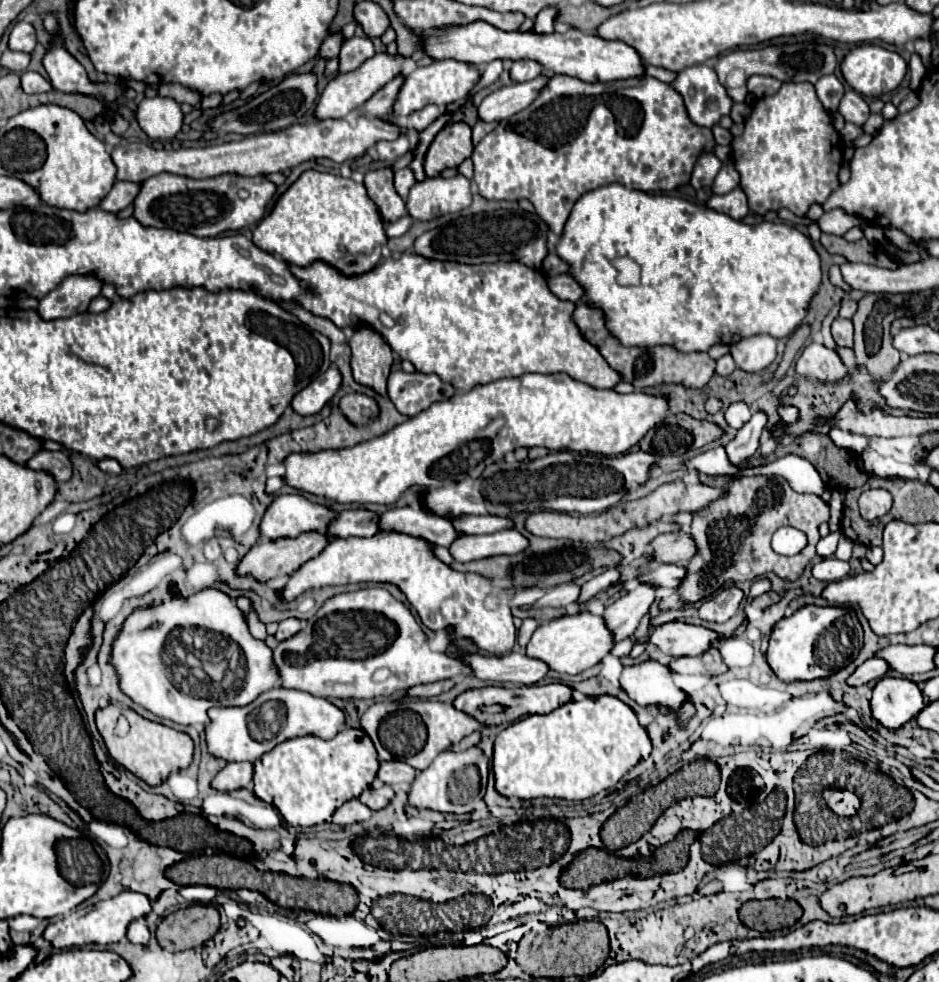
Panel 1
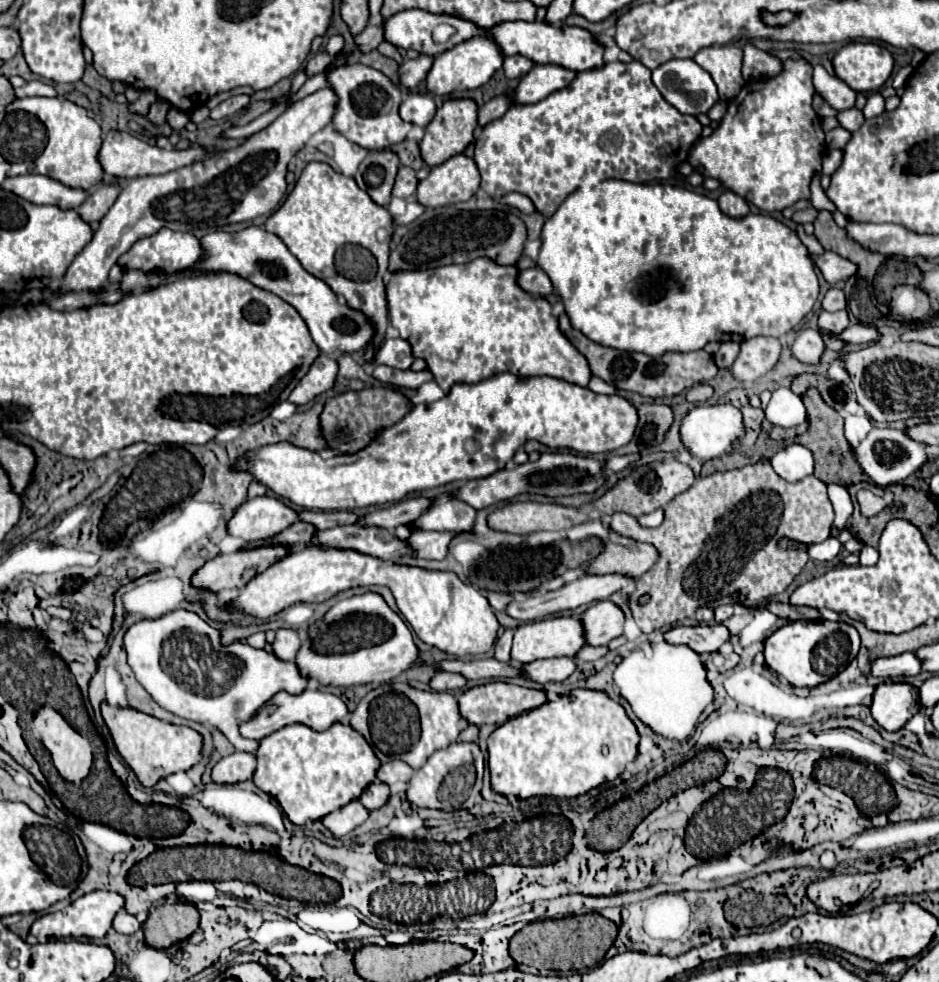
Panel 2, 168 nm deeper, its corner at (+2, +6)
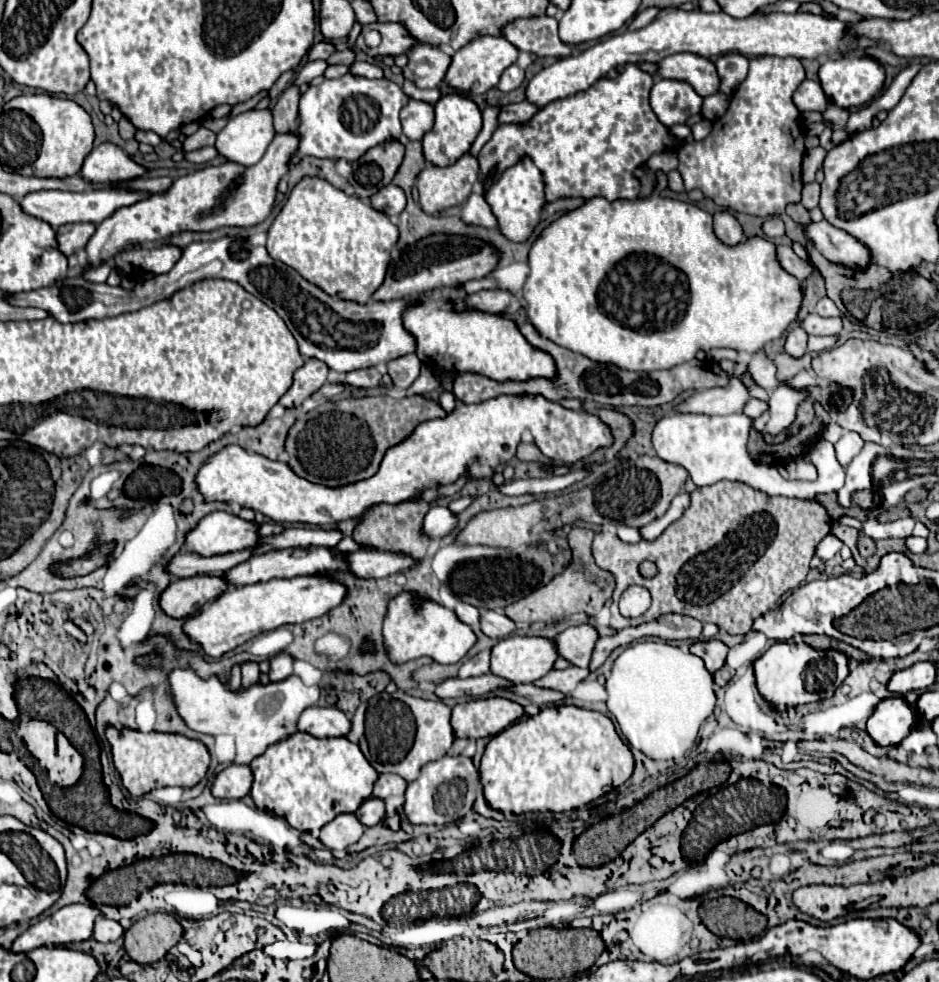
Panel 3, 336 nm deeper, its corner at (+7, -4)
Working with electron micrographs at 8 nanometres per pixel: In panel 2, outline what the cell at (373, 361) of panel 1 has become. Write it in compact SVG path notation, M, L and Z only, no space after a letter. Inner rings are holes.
M310 162L300 178L296 180L294 190L288 194L284 204L266 220L264 228L282 238L282 242L292 250L292 254L300 260L300 264L316 278L328 282L328 286L346 300L346 306L352 310L360 310L366 318L372 318L372 326L376 326L376 338L368 342L362 350L362 362L372 364L374 354L382 340L386 338L388 314L386 314L386 294L384 294L384 272L388 268L388 242L378 242L376 230L384 228L392 234L392 216L386 208L372 202L372 198L358 188L354 178L348 178L340 172L334 172L328 164ZM342 244L358 244L368 248L378 260L378 274L368 282L354 282L340 276L334 268L334 252Z

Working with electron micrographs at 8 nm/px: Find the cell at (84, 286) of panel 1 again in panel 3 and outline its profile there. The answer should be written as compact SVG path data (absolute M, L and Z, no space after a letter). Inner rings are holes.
M277 134L269 144L265 156L259 164L245 168L235 162L225 162L221 166L207 166L203 170L191 172L183 178L177 178L165 196L151 196L133 206L119 208L113 216L103 220L97 232L87 244L89 266L97 266L121 250L127 250L135 244L163 240L177 232L195 230L209 232L221 226L253 226L263 222L277 194L277 182L287 172L291 154L297 150L297 134Z

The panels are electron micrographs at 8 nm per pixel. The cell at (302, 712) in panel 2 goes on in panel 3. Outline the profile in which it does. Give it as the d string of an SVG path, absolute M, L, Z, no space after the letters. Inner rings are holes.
M311 706L299 718L299 730L313 734L317 738L331 738L331 736L347 736L351 730L351 720L337 708L321 708Z

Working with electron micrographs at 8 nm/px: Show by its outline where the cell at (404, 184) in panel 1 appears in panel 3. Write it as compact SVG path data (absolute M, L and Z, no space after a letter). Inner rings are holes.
M393 184L383 186L369 200L371 200L371 206L375 210L379 210L387 216L395 216L395 214L401 214L405 210L405 194L399 186L393 186Z

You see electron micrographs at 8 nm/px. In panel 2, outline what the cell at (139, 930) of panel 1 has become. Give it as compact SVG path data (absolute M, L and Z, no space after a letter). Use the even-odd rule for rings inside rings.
M120 910L120 912L116 914L112 926L114 926L114 930L120 932L120 934L134 934L136 930L140 930L140 922L138 922L132 914L128 914L126 910Z

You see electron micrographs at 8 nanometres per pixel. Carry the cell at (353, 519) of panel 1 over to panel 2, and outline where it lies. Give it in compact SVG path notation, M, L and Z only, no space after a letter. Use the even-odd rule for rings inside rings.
M294 522L290 528L286 528L286 530L284 530L282 534L278 534L276 538L272 538L272 540L262 540L262 542L248 542L246 548L248 548L248 546L260 546L260 544L290 544L290 546L294 546L294 544L298 544L298 542L306 542L308 536L312 538L312 534L316 534L316 532L318 532L318 528L316 528L314 524L308 526L308 522Z

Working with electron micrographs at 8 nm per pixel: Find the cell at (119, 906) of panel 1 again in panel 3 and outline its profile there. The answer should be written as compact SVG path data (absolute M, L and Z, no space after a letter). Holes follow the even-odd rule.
M91 904L63 906L19 934L11 946L11 952L29 952L39 946L61 946L89 940L97 916L99 910Z

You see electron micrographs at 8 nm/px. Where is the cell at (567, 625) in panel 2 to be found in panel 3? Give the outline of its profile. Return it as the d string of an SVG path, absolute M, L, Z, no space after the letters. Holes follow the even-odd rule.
M509 636L491 648L491 674L513 684L531 684L545 676L555 660L557 652L551 640Z

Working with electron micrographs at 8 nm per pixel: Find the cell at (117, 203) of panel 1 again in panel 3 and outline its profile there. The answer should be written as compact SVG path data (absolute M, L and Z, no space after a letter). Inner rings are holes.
M77 222L77 224L63 224L55 230L57 248L63 252L63 256L71 256L73 252L85 248L87 240L93 236L95 226L89 222Z

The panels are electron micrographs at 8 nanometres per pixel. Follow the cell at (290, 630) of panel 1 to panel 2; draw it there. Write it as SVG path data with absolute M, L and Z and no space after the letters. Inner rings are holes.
M278 628L276 630L276 640L274 640L274 654L280 660L294 660L298 648L300 648L300 638L298 632L292 628Z

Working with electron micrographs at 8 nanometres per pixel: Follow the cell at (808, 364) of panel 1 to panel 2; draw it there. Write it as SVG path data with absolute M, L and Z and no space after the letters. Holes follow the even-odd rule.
M812 328L800 330L792 344L792 354L804 364L820 364L824 350L826 350L826 346L822 342L820 332L812 330Z

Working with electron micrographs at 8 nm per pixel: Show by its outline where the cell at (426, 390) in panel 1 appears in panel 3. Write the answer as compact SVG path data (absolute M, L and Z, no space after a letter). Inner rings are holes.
M365 368L345 374L345 384L357 388L373 388L379 384L379 380L381 380L381 372L377 368Z

